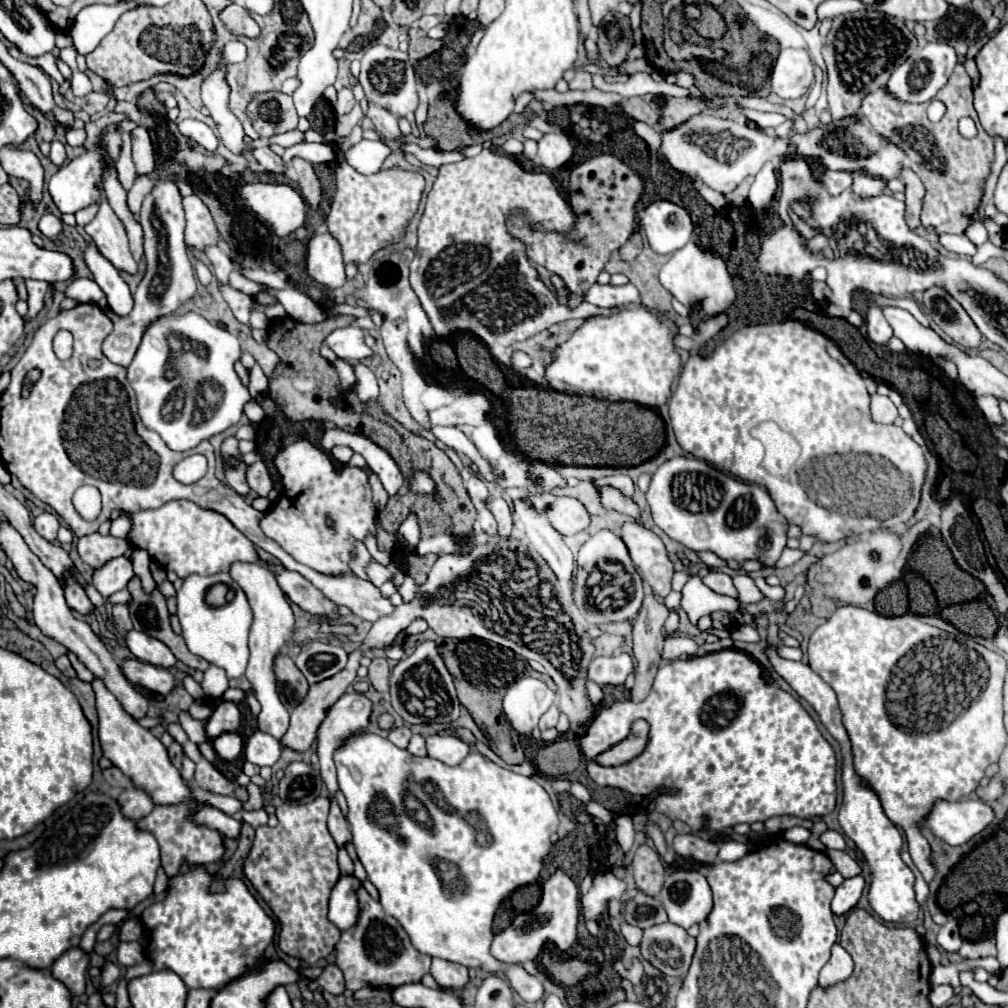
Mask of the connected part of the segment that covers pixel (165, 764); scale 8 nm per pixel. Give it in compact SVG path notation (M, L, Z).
M93 678L93 692L97 696L97 718L99 718L99 740L103 756L107 756L125 776L129 776L135 786L143 788L155 804L177 804L191 798L187 784L183 782L179 770L169 762L167 748L161 744L151 730L143 728L123 706L121 702L107 690L103 680Z

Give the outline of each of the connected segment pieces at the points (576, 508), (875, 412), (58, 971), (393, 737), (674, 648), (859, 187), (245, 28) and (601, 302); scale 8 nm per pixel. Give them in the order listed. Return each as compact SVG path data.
M555 496L545 510L551 526L561 534L575 534L589 526L589 514L585 506L575 498Z
M873 394L871 396L871 416L873 416L873 422L893 424L897 418L897 408L887 396Z
M81 948L67 950L55 964L51 966L51 972L57 980L67 984L67 988L79 996L85 990L85 972L89 966L89 952Z
M399 726L399 728L391 728L389 736L387 736L395 746L399 748L407 748L409 738L411 738L411 730L407 726Z
M669 636L665 640L665 648L663 648L663 654L661 658L663 660L673 660L673 658L679 658L681 654L695 654L693 648L699 648L697 642L693 642L691 638L687 636Z
M853 174L853 178L855 178L853 192L859 194L859 196L877 196L885 188L885 182L883 180L873 180L873 178L859 176L859 174Z
M231 2L227 4L221 14L219 20L225 24L225 28L233 34L233 36L247 36L247 38L259 38L261 28L259 24L253 20L253 16L249 14L249 10L239 4L239 2Z
M593 284L587 292L587 302L597 306L625 306L633 302L641 302L641 294L633 284L625 286L597 286Z

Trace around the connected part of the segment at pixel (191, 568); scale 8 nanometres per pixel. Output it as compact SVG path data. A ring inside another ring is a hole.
M171 500L161 508L131 514L131 520L133 528L129 542L145 548L161 568L173 570L179 578L187 578L191 574L211 576L215 572L227 572L229 566L237 560L259 560L253 542L243 532L239 532L223 514L201 508L191 500Z

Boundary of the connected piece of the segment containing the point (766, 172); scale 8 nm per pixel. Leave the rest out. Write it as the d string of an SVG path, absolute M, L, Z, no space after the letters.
M769 162L755 176L755 182L753 182L751 192L749 192L749 196L753 196L751 206L755 210L767 210L775 198L777 186L779 186L779 182L777 182L777 174L775 174L775 166Z

